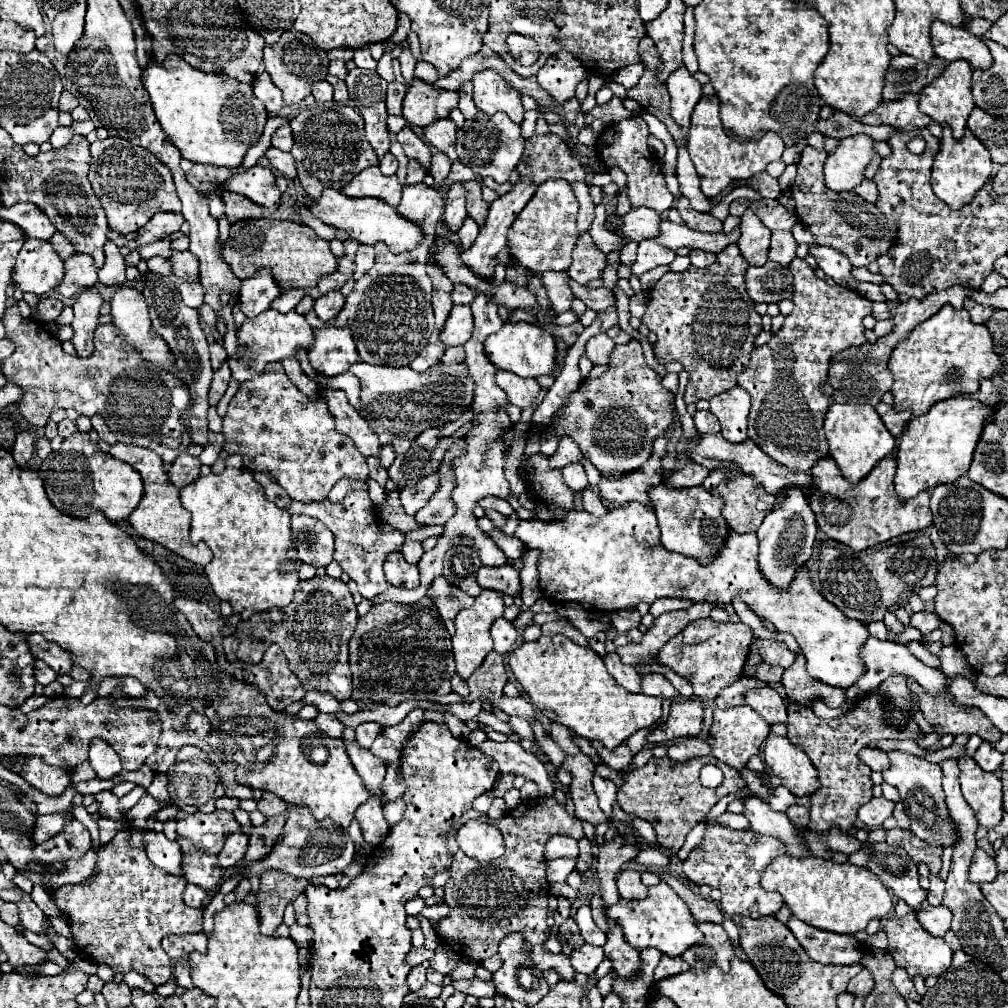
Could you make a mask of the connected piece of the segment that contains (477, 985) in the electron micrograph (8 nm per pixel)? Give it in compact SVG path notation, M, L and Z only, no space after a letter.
M478 978L458 980L458 982L452 982L452 986L464 994L472 994L476 998L494 996L494 992L496 992L496 986L492 984L492 980L478 980Z

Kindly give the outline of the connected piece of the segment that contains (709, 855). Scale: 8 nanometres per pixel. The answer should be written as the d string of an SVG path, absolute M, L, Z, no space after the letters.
M708 824L702 842L690 852L688 860L682 866L682 872L696 886L706 884L710 888L718 888L722 892L720 906L730 916L774 916L784 902L780 894L766 892L760 886L760 874L778 854L784 852L784 844L780 844L780 840L776 838L760 836L750 830L732 830L720 824Z

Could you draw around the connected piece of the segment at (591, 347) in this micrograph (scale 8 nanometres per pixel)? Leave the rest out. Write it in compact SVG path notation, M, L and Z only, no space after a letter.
M598 334L586 344L586 356L594 364L608 364L612 350L614 350L614 342L606 334Z

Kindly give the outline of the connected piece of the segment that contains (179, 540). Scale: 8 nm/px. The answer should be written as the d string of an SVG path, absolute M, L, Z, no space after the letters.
M114 444L108 454L112 454L112 458L116 458L116 460L130 464L142 476L142 482L144 482L142 500L136 506L136 510L128 516L128 522L136 530L136 534L142 538L154 540L154 542L162 544L164 548L170 548L174 554L182 556L188 562L206 566L212 560L212 550L204 542L200 542L200 544L190 542L190 538L188 538L188 534L190 534L190 512L186 512L182 508L180 498L178 498L178 488L172 486L172 482L168 480L168 474L164 470L160 456L154 450L140 448L140 446L126 446L126 444Z

